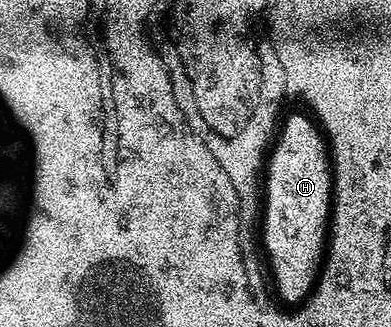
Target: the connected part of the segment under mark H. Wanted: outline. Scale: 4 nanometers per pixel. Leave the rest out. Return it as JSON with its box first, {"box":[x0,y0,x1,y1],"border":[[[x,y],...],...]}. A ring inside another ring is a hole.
{"box":[260,114,332,298],"border":[[[294,114],[283,126],[281,123],[264,170],[264,221],[260,238],[266,241],[269,273],[282,286],[286,298],[302,298],[314,289],[332,221],[332,158],[323,131],[310,118]]]}

